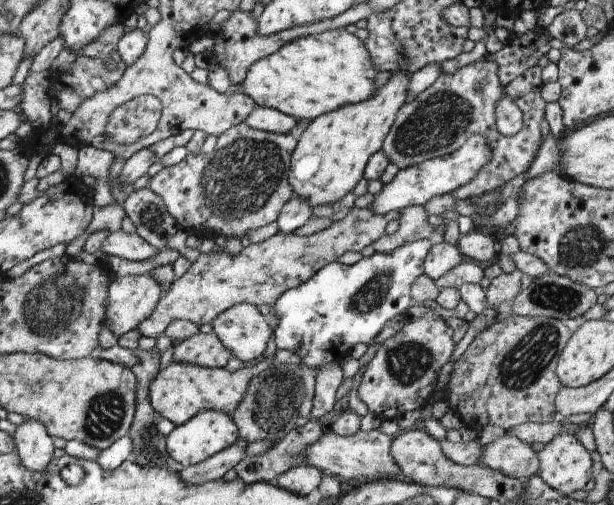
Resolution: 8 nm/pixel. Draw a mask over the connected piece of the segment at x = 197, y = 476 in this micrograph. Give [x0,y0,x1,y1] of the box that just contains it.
[179,438,248,485]

